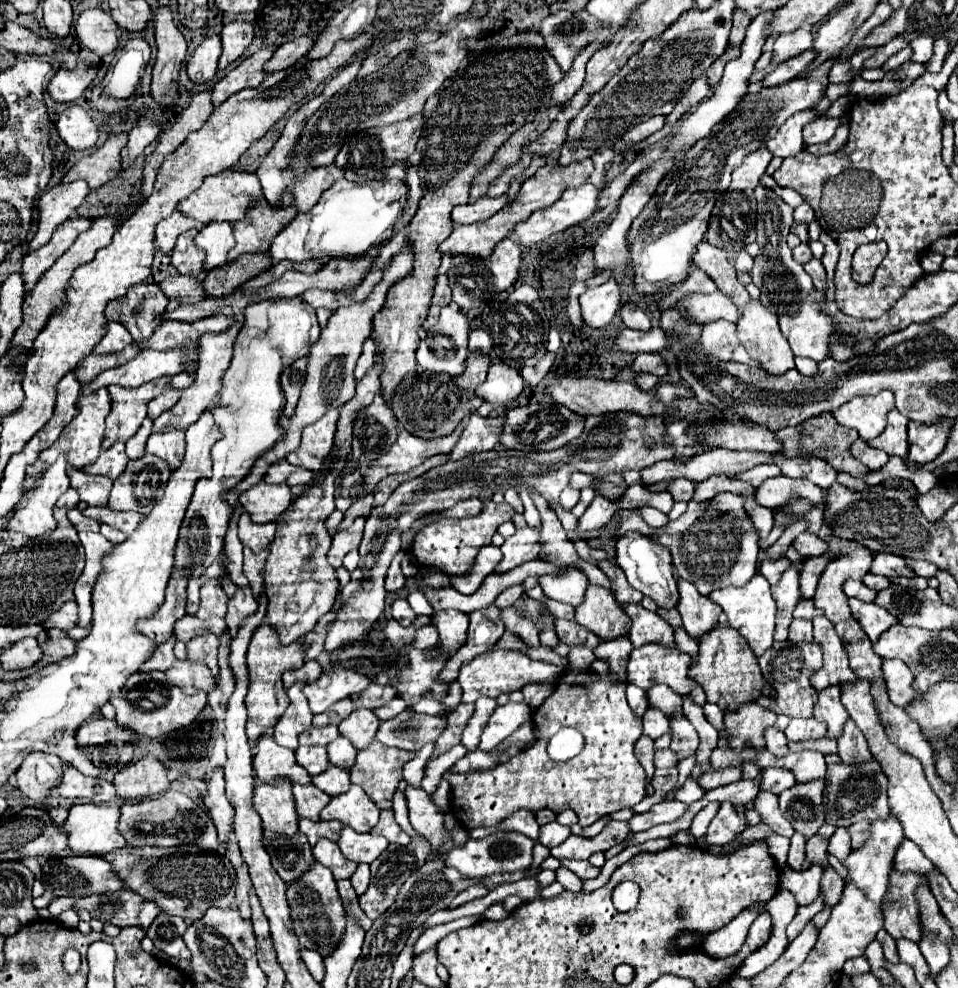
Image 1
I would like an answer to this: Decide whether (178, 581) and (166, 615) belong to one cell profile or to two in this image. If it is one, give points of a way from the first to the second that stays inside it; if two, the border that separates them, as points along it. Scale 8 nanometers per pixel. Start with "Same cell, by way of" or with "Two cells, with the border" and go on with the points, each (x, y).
Same cell, by way of (172, 588)

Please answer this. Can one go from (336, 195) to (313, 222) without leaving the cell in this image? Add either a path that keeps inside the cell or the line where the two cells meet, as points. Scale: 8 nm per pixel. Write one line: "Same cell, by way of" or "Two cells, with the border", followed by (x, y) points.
Same cell, by way of (316, 222)

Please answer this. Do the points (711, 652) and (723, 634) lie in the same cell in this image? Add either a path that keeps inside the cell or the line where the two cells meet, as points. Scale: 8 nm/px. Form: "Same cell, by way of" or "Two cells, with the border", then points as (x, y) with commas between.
Same cell, by way of (713, 636)

